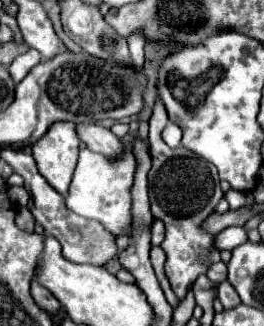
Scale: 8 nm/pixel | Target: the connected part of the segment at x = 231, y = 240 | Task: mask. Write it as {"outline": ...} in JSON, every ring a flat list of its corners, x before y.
{"outline":[[232,225,232,227,228,227,228,229,224,229,224,231,220,231,220,233,216,235,216,247,218,247,220,251,224,251,224,249,234,249,236,245,244,243,246,239,248,239,248,237,246,237,244,227]]}

